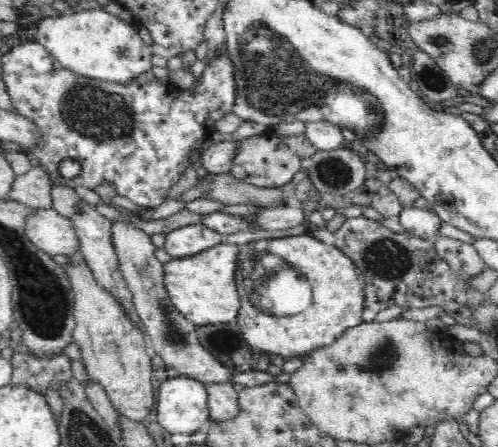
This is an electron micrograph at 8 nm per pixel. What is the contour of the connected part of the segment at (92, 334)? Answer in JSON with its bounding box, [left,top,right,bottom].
[66,260,154,422]

